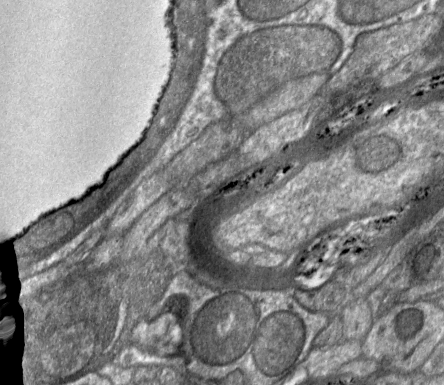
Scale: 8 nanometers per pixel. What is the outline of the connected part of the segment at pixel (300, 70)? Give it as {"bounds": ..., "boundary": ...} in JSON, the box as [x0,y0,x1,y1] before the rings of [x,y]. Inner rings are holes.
{"bounds":[214,25,340,117],"boundary":[[[283,25],[258,30],[241,38],[223,55],[214,80],[215,92],[227,107],[230,117],[242,115],[286,81],[313,73],[328,72],[338,58],[340,51],[340,38],[326,27]]]}

